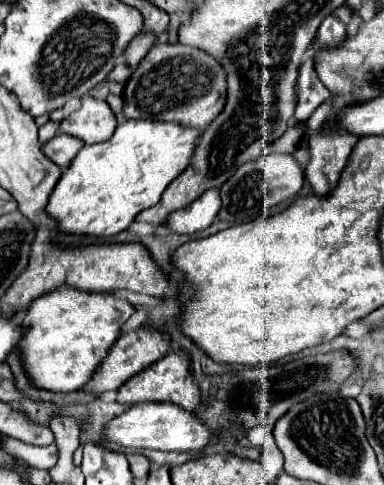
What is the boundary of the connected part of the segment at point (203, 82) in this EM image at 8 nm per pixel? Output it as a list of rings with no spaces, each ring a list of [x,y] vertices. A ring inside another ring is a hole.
[[[179,43],[155,45],[123,87],[123,117],[179,123],[203,131],[221,113],[225,91],[223,67],[205,51]]]

